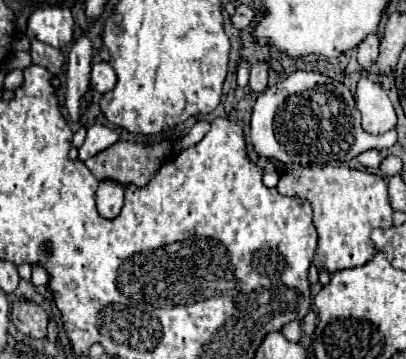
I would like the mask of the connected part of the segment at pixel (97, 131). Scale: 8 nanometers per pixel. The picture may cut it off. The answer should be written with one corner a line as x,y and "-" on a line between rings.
94,124
94,126
88,128
86,140
84,140
82,148
78,150
78,152
80,152
78,156
80,156
80,160
88,160
90,156
106,150
108,146
112,146
112,144
116,144
116,142
118,142
118,140
116,140
112,128
110,128
110,130
104,130
102,124

